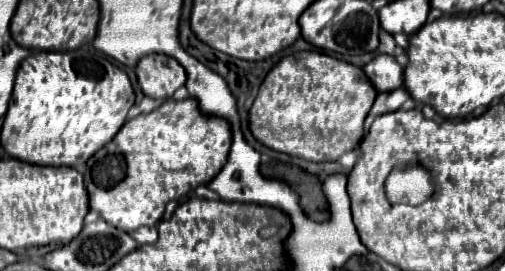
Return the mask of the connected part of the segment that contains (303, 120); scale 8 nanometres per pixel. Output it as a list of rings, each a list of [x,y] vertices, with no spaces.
[[[296,52],[282,58],[264,78],[260,92],[250,108],[250,130],[264,146],[304,158],[310,162],[336,162],[342,154],[354,150],[364,138],[364,120],[376,100],[376,88],[362,68],[328,56],[324,52]]]

